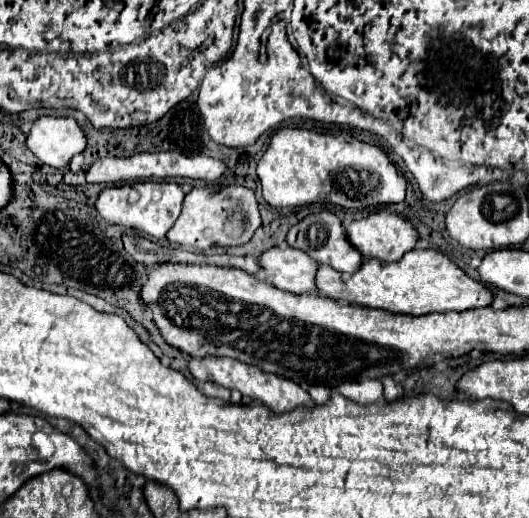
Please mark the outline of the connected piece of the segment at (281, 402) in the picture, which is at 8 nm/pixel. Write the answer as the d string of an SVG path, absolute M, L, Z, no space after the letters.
M204 356L204 358L190 358L188 360L188 370L190 374L200 380L200 382L214 382L214 384L222 384L226 388L232 390L240 390L242 396L248 396L252 400L262 400L272 412L276 414L284 414L290 412L298 406L314 406L314 402L310 400L308 392L304 392L294 380L286 380L282 376L276 374L266 374L262 368L254 366L254 364L246 364L246 362L238 362L234 358L226 358L226 356Z

